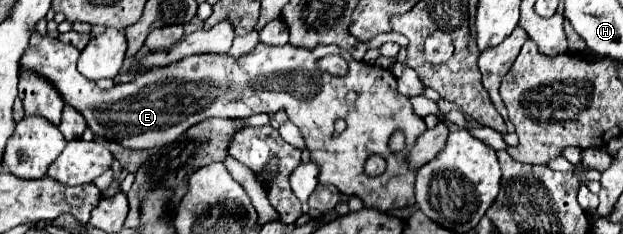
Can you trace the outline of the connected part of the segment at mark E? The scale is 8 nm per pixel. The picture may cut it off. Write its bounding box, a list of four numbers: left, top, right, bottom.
[20,30,426,212]

